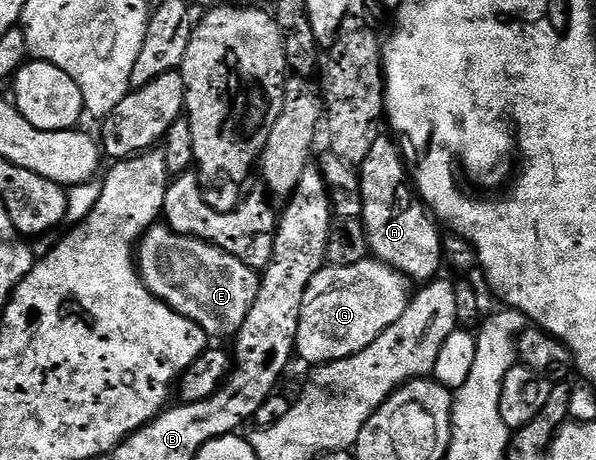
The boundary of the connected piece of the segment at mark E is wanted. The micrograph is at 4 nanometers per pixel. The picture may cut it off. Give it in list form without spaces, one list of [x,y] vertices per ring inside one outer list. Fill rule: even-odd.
[[[165,222],[155,223],[138,241],[136,263],[150,292],[199,324],[210,338],[237,337],[252,302],[256,302],[260,276],[255,269],[206,240],[176,234]]]

